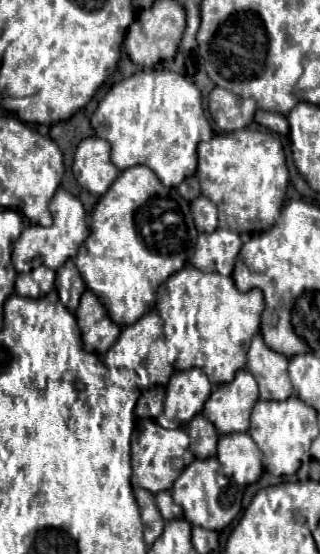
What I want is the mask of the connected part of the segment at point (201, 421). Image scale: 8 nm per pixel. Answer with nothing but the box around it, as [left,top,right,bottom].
[186,415,218,459]

